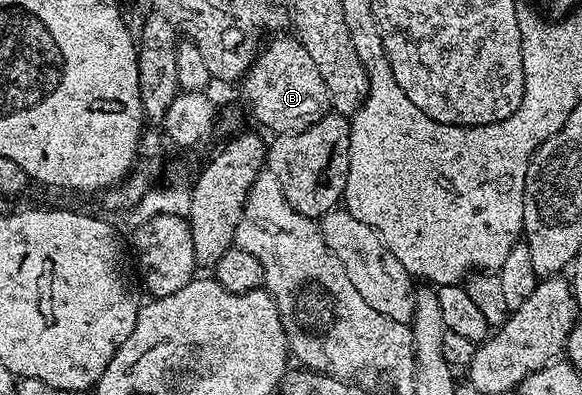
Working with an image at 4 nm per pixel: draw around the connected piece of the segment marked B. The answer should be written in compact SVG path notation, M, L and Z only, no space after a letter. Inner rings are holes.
M276 35L272 42L255 54L255 60L242 77L240 93L252 112L252 117L260 125L273 129L273 134L297 133L323 119L329 112L330 102L326 83L314 64L314 59L306 52L306 47L295 36Z

